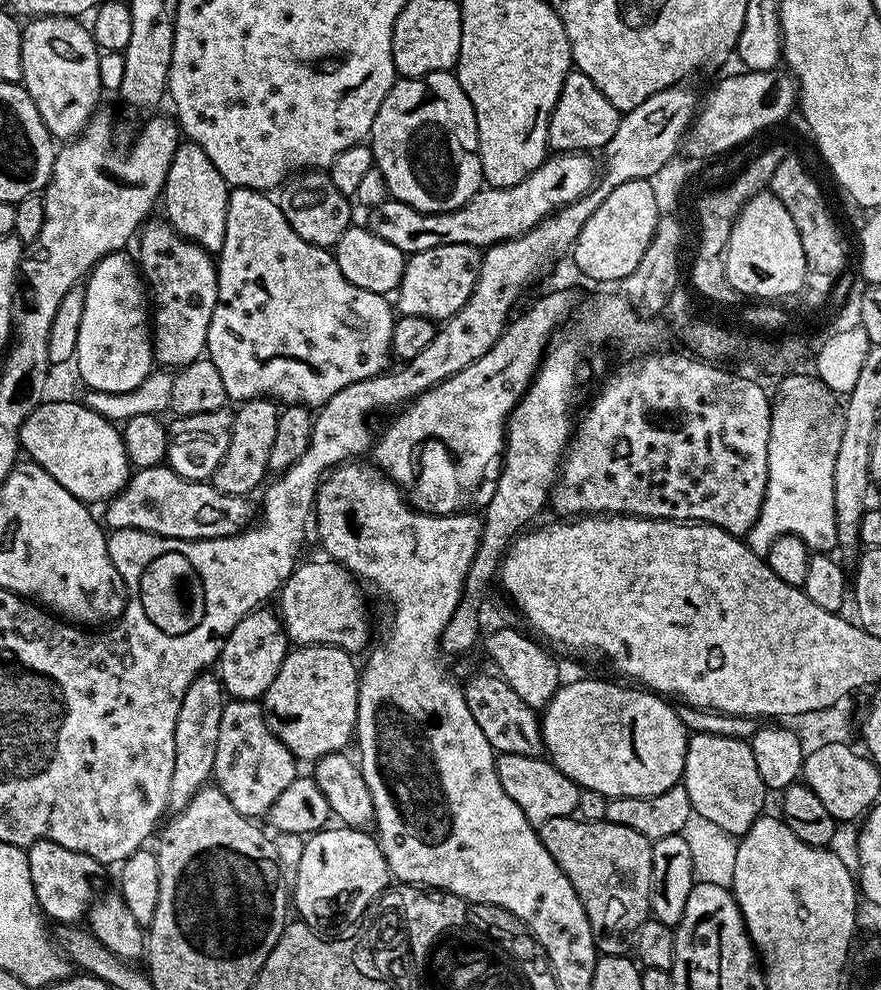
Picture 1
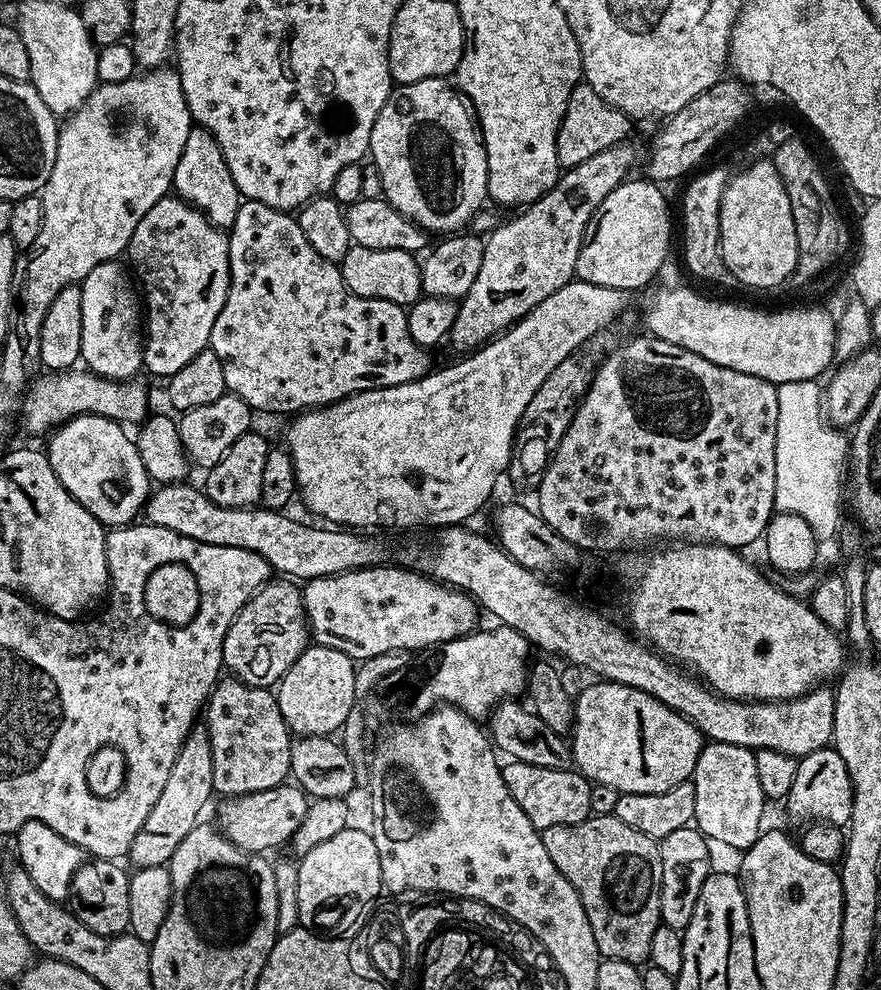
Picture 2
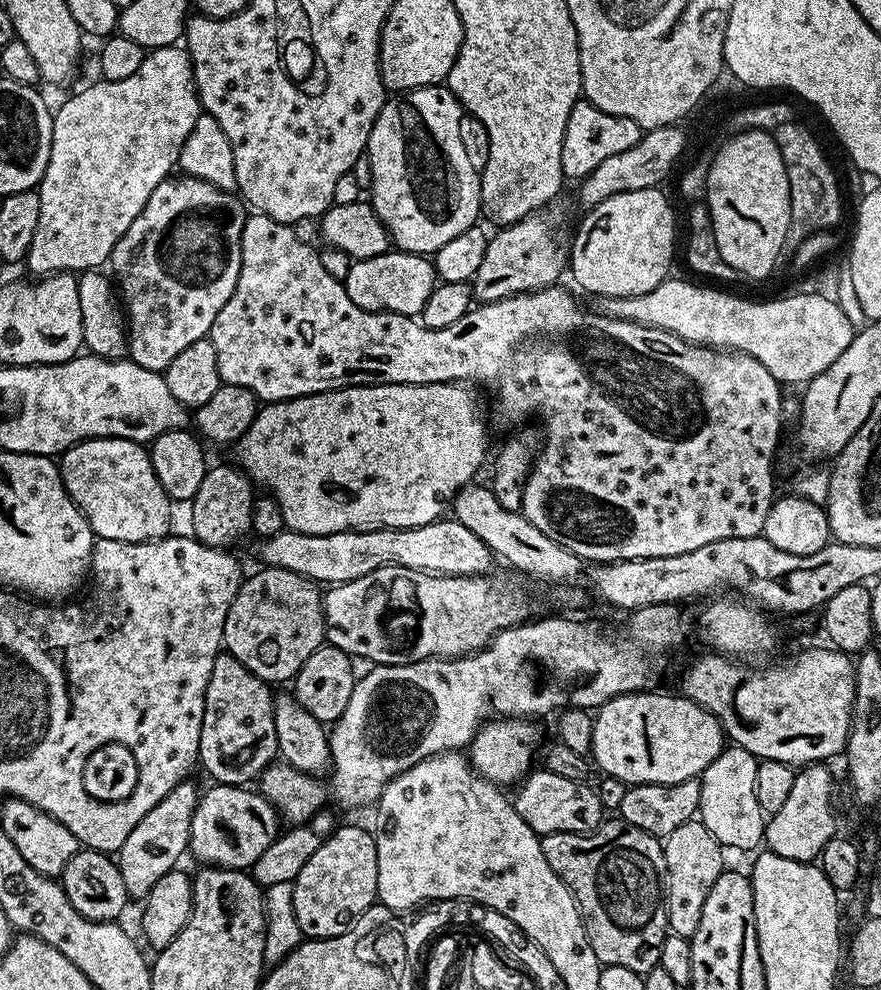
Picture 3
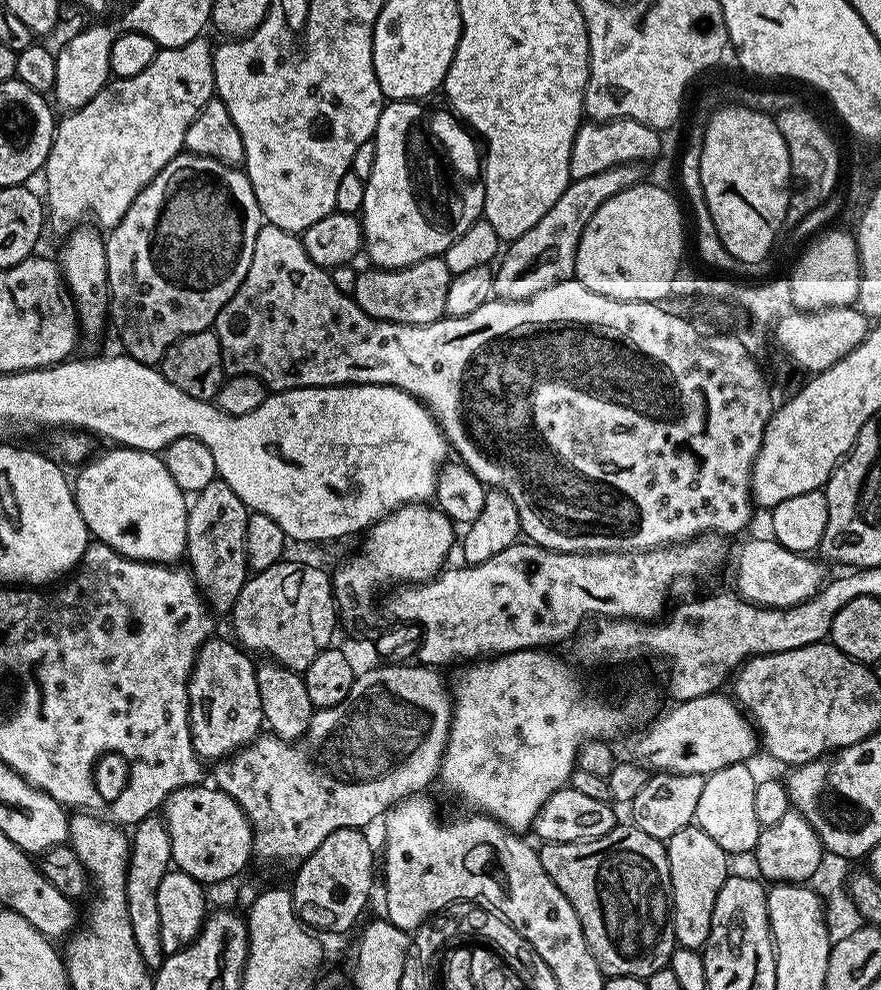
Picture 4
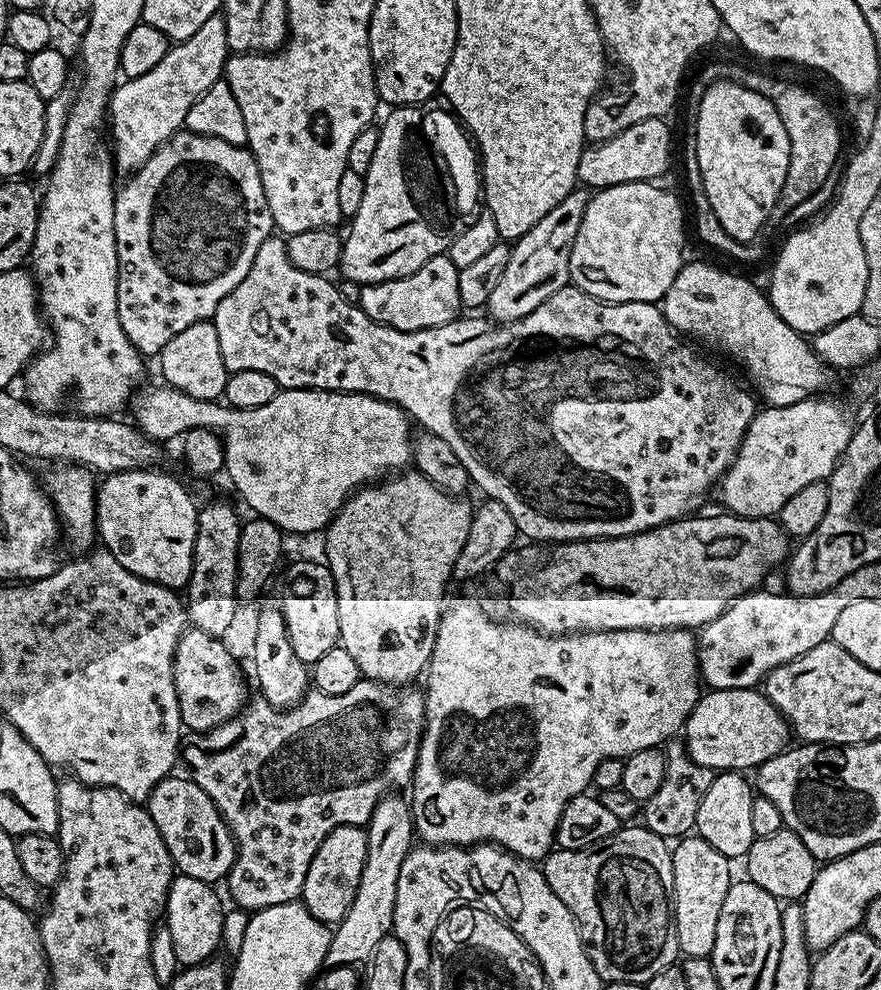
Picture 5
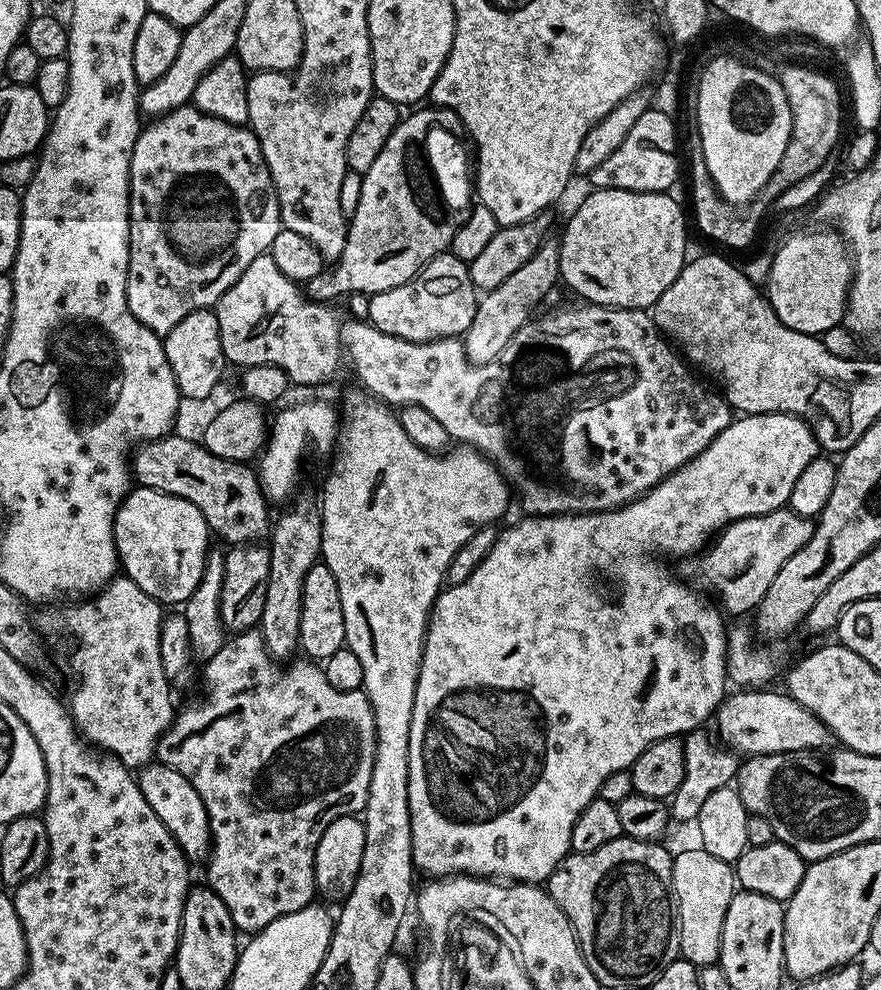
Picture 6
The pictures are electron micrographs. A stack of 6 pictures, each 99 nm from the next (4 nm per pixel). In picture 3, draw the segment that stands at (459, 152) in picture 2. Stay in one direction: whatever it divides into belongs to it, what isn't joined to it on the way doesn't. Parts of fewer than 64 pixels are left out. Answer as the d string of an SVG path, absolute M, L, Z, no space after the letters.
M431 84L385 99L370 130L366 149L372 167L370 203L378 218L382 218L391 243L401 252L435 254L481 219L478 164L468 157L468 148L460 137L460 119L465 116L460 99L447 86Z

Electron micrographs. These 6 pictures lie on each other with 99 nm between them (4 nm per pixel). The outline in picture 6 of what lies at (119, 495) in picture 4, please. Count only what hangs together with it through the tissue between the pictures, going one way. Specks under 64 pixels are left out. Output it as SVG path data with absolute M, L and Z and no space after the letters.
M133 487L112 518L119 567L150 598L162 606L182 606L202 582L202 570L210 551L210 529L202 510L186 498L153 488Z

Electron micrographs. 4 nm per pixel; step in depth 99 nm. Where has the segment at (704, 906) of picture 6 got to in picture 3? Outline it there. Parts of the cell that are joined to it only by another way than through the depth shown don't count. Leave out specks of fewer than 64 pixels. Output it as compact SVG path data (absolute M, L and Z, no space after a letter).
M698 818L678 826L674 834L663 837L662 843L666 858L662 887L664 904L668 908L668 927L673 936L691 938L698 930L698 922L702 922L702 905L706 902L706 894L710 894L710 886L718 882L724 871L721 844Z

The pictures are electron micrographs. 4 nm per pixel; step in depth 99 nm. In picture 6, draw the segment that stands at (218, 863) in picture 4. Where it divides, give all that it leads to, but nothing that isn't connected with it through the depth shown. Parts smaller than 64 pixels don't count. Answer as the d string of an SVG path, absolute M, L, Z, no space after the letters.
M150 762L137 773L137 784L143 797L150 804L158 818L170 830L180 849L190 862L205 861L211 853L212 836L205 804L190 780L172 767L159 762Z

